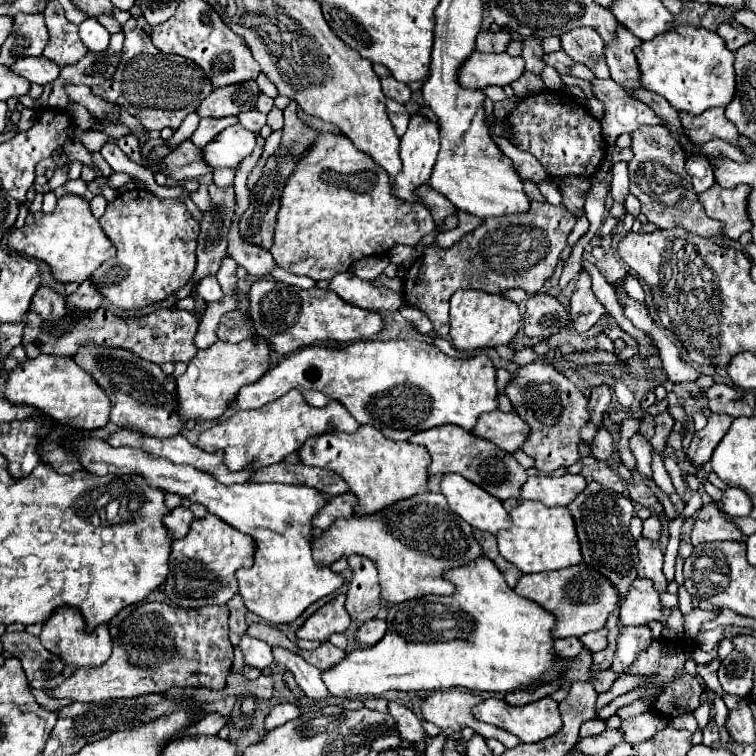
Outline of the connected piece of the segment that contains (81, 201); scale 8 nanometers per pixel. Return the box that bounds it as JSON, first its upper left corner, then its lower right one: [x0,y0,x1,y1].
[10,195,116,283]

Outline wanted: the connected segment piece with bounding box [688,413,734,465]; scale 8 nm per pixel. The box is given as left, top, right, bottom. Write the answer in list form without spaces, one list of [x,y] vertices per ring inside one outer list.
[[[718,413],[708,415],[708,425],[694,435],[688,449],[688,457],[694,461],[694,465],[704,465],[712,457],[716,445],[726,435],[732,421],[734,419],[730,419],[730,415],[718,415]]]

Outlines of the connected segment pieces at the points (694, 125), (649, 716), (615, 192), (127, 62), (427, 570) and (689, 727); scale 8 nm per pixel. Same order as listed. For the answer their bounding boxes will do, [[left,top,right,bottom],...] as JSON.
[[679,107,738,145],[620,711,668,743],[610,161,628,219],[92,19,214,129],[314,493,484,603],[670,713,698,733]]

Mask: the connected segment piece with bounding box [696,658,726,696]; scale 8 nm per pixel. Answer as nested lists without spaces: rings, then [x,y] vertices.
[[[718,658],[713,659],[708,665],[697,664],[696,672],[702,677],[706,686],[719,696],[723,696],[726,692],[722,689],[717,671],[720,667]]]

